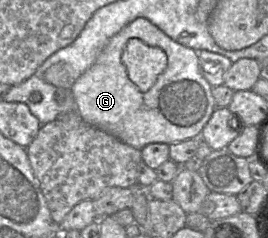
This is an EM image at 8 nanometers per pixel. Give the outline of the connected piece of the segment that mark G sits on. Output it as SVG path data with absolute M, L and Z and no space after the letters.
M137 18L109 40L94 64L74 82L72 94L85 123L138 150L151 143L171 145L199 138L217 108L212 86L200 72L197 52L175 42L146 18Z

